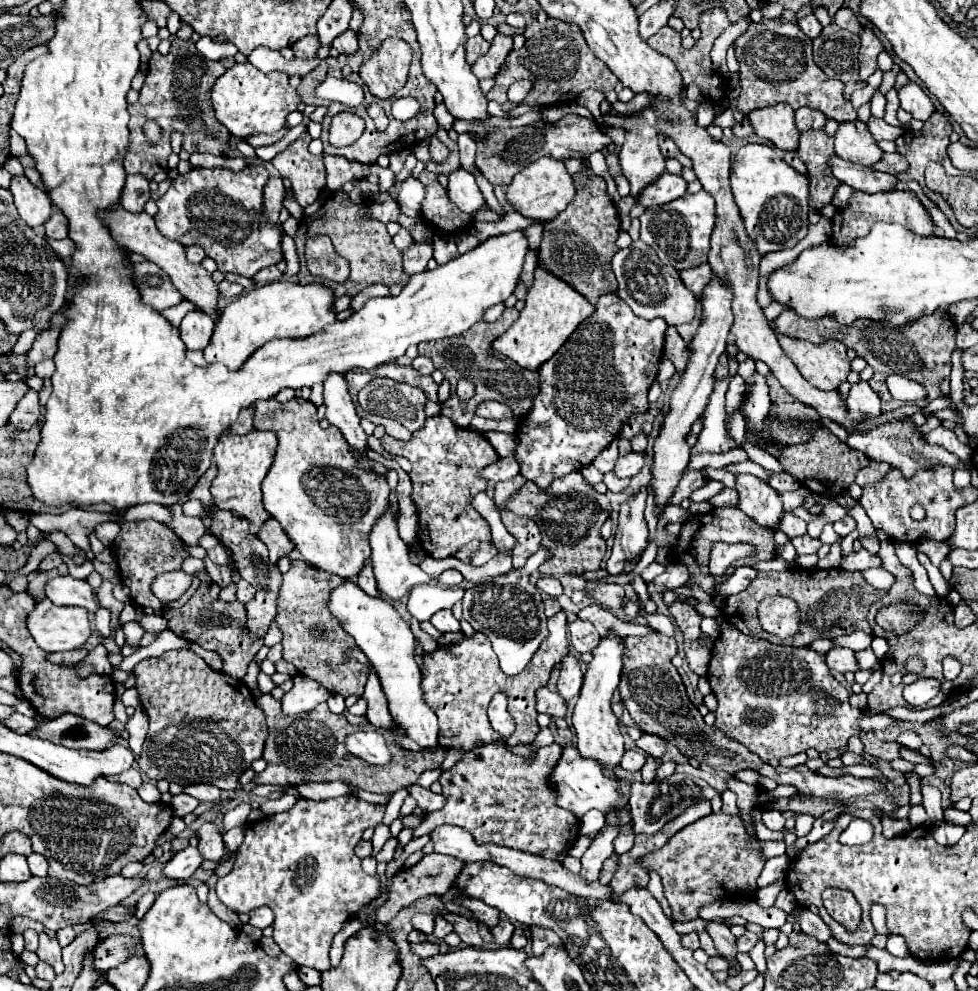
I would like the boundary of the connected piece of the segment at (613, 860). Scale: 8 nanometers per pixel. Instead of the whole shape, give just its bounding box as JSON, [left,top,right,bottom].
[598,853,619,885]

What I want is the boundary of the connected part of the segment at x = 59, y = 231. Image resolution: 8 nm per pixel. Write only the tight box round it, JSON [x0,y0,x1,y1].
[44,209,68,239]

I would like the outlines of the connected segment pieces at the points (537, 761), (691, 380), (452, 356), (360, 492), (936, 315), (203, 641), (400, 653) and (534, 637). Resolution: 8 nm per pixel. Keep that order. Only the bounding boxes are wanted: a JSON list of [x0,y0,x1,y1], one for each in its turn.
[[414,743,580,855],[652,277,732,515],[418,307,540,427],[254,397,390,579],[774,309,956,413],[162,571,264,679],[328,581,438,747],[462,569,548,675]]

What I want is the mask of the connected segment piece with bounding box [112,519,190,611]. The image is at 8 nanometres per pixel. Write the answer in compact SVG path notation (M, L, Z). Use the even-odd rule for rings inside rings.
M132 521L132 523L122 523L122 531L118 533L118 537L114 539L114 555L120 567L120 575L122 575L122 583L130 589L130 599L138 605L138 607L148 607L154 611L162 611L164 607L172 607L172 603L164 603L160 601L154 593L152 593L152 581L166 573L166 571L174 571L174 569L182 569L182 563L186 557L190 557L190 553L186 551L186 545L180 537L176 537L174 529L170 529L164 523L158 521Z

